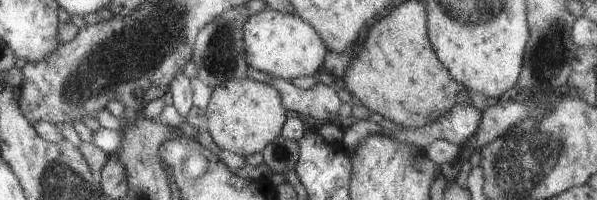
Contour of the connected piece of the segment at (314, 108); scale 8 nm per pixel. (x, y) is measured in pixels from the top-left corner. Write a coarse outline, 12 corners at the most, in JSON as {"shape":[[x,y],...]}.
{"shape":[[270,85],[289,112],[331,122],[342,102],[333,85]]}

